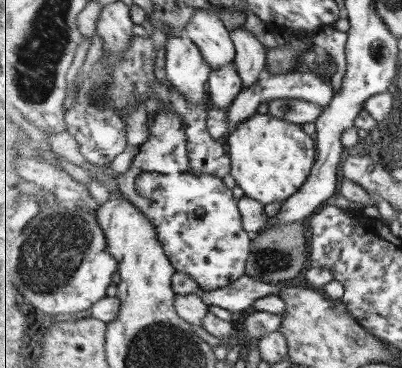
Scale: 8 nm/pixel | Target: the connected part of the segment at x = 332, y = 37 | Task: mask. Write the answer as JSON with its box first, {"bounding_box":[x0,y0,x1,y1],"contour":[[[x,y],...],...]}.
{"bounding_box":[313,26,347,93],"contour":[[[332,26],[322,27],[313,37],[313,44],[323,52],[329,54],[336,64],[336,71],[330,78],[331,86],[335,88],[335,93],[339,91],[342,78],[346,72],[345,47],[347,32],[341,32]]]}

